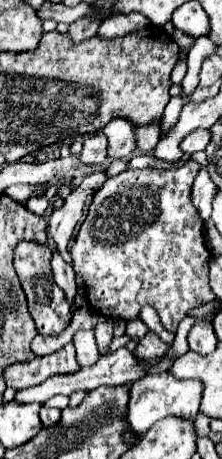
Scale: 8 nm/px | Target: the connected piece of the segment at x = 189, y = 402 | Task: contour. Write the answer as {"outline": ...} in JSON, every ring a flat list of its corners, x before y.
{"outline":[[161,371,157,375,147,375,131,385,127,403,127,421,137,435,145,435,155,421,167,415,195,421,199,401,201,401,201,381,179,381,169,371]]}

